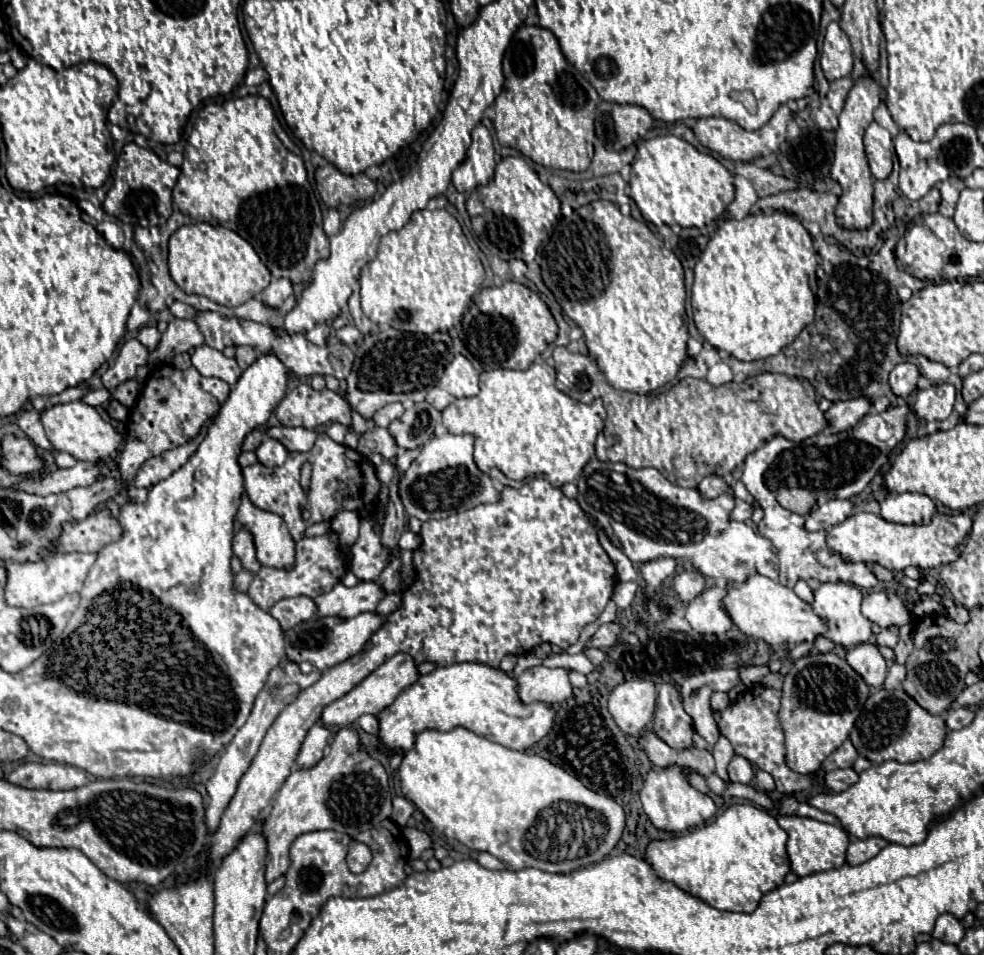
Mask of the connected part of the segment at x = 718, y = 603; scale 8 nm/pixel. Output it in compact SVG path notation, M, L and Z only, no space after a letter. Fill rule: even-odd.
M717 584L707 588L701 596L697 596L685 610L685 618L695 632L701 634L723 634L731 630L731 616L723 612L723 592L725 586Z

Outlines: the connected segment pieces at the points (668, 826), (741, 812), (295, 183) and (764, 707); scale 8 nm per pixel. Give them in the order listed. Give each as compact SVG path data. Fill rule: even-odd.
M669 766L661 772L649 772L641 790L641 804L645 814L649 816L649 820L653 822L653 826L657 826L659 830L665 832L687 832L691 828L701 826L703 822L709 822L717 808L715 802L707 796L697 792L693 786L687 784L687 780L683 778L685 772L689 772L687 768L679 768L679 766Z
M735 804L703 828L679 838L651 842L647 860L661 878L671 880L717 910L731 912L753 912L759 900L781 886L791 872L787 832L779 828L769 812L753 804Z
M259 94L225 100L221 104L205 104L199 110L195 128L185 144L185 160L173 188L173 202L185 216L191 216L197 222L227 226L241 234L273 276L305 284L311 280L315 262L329 256L329 238L323 232L321 208L309 184L303 158L283 146L273 130L273 122L275 114L271 104Z
M755 686L749 688L741 700L727 706L723 712L719 712L717 728L719 732L733 744L735 754L747 758L755 768L767 772L773 776L777 792L781 796L793 796L803 790L809 790L813 784L817 784L815 774L797 774L787 768L785 762L785 732L779 724L779 704L781 704L781 690L767 688L767 686Z

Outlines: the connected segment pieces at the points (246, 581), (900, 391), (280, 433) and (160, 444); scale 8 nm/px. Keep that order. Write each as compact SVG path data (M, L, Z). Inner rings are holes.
M241 570L239 574L235 574L235 590L237 592L245 592L249 588L251 580L253 580L253 574L247 572L247 570Z
M903 362L903 364L897 364L889 376L889 386L893 390L895 396L901 396L901 398L907 398L911 392L917 390L917 380L919 380L921 372L915 364L911 362Z
M269 428L267 430L269 436L273 436L275 440L279 440L289 452L309 452L315 444L317 434L313 430L307 428Z
M159 366L151 372L145 388L139 394L135 408L127 420L127 442L119 458L119 472L127 484L129 502L147 500L151 488L135 486L135 472L151 458L163 452L183 446L199 436L205 422L217 414L219 400L229 396L229 384L219 378L205 378L193 366L189 370L175 370L173 366Z

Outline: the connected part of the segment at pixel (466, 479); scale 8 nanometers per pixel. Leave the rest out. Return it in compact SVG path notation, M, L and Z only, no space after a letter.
M443 434L429 440L421 454L413 460L399 484L399 494L409 516L419 520L439 520L459 512L467 512L479 504L489 504L499 500L501 488L477 468L473 460L475 436L471 434Z

